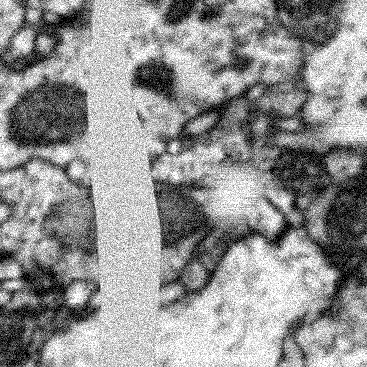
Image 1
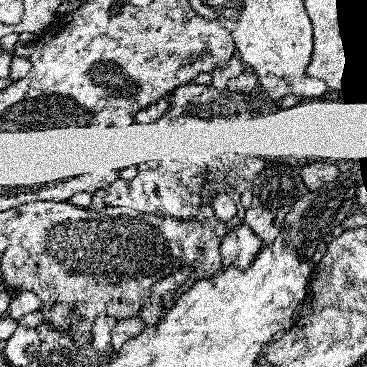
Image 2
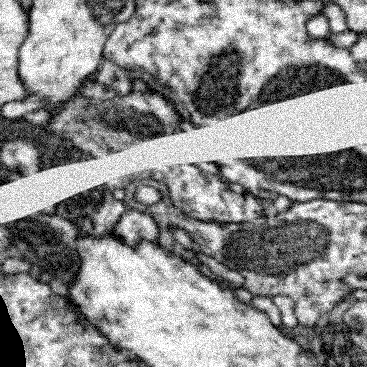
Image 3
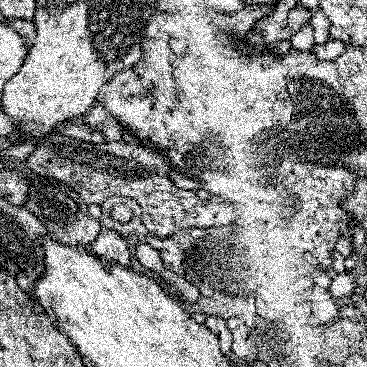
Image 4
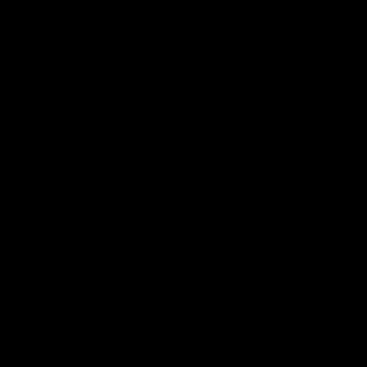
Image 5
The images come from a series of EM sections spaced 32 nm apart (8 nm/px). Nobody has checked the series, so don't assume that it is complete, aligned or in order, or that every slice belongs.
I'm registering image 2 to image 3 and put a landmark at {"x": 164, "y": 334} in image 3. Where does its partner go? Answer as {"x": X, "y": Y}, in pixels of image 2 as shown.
{"x": 237, "y": 336}

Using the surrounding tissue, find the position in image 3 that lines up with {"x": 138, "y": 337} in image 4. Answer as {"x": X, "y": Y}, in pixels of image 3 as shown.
{"x": 178, "y": 319}

